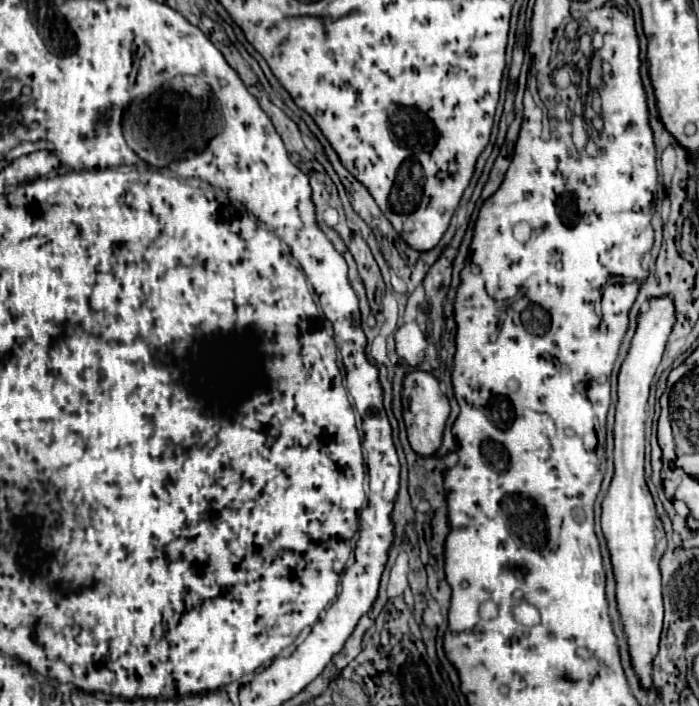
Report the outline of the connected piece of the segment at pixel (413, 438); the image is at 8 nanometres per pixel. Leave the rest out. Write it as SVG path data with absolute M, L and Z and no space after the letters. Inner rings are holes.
M412 370L404 378L404 392L402 392L402 406L404 406L404 422L408 430L410 446L420 456L432 456L442 444L442 432L450 414L448 398L442 394L438 380L422 370Z

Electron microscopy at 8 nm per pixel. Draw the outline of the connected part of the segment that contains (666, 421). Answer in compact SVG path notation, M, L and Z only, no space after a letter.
M666 391L659 400L661 413L658 418L658 444L664 452L664 458L674 458L674 448L676 448L674 436L672 436L669 399L669 391Z

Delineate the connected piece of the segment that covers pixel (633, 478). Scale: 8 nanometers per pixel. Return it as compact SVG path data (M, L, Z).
M654 296L650 298L648 312L642 312L638 316L638 326L634 332L634 338L630 342L630 352L622 362L620 374L618 374L618 402L616 402L616 424L614 424L614 478L608 488L608 494L602 502L602 532L608 542L608 550L614 564L614 576L616 576L616 598L618 598L618 610L622 614L624 632L630 644L630 656L634 670L642 682L642 686L650 688L652 678L652 658L658 652L658 640L662 632L662 576L660 576L660 558L666 552L666 532L656 516L654 500L650 496L650 490L646 486L644 478L644 422L646 422L646 402L650 394L650 384L656 374L656 368L662 360L662 352L666 348L666 340L672 332L672 326L676 324L676 306L672 304L672 296Z

